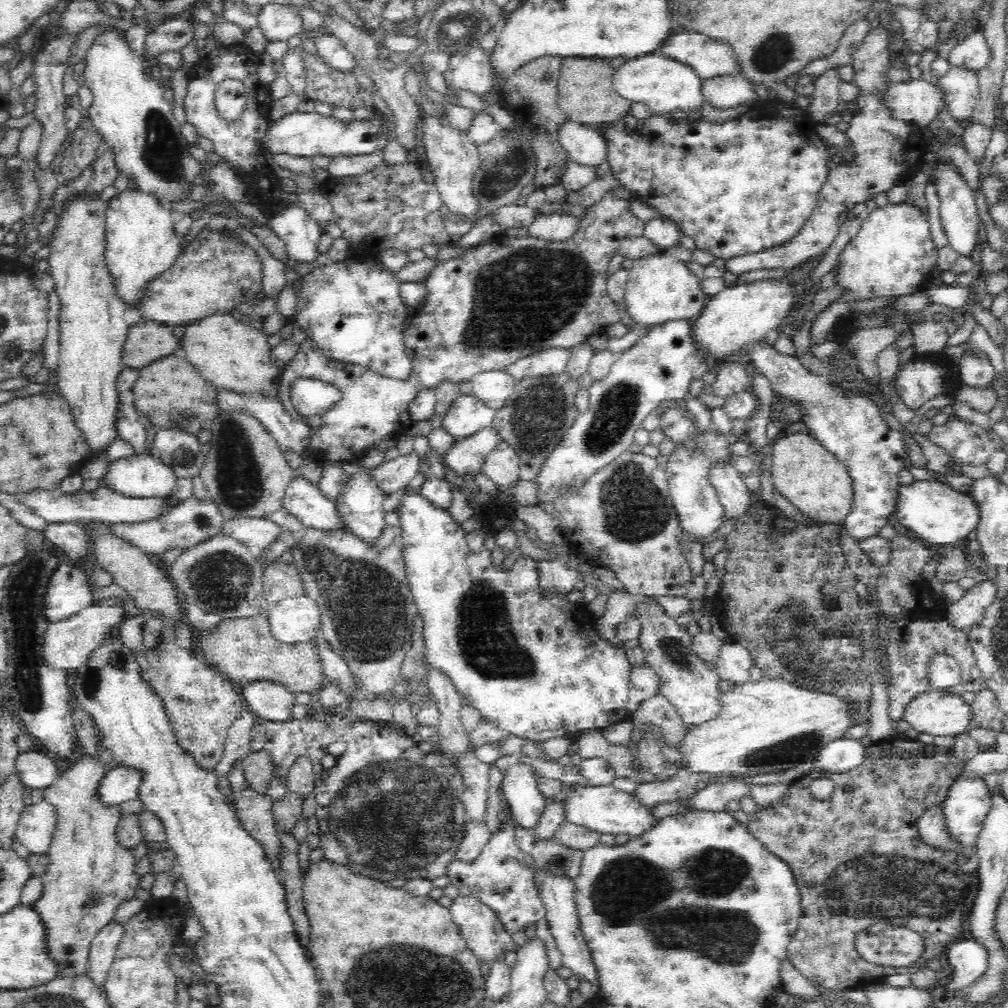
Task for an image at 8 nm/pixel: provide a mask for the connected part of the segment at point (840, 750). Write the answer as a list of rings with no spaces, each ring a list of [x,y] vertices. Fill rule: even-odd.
[[[840,738],[826,744],[818,756],[817,768],[833,773],[850,772],[866,760],[866,746],[860,739]]]

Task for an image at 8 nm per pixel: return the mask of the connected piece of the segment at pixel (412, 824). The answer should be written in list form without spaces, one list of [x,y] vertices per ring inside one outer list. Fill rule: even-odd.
[[[327,712],[327,719],[315,720],[311,718],[292,719],[281,723],[261,722],[264,732],[262,738],[265,741],[263,748],[271,756],[271,774],[272,776],[286,776],[287,770],[293,763],[293,760],[302,753],[308,753],[313,762],[313,772],[315,774],[316,793],[316,810],[315,814],[319,823],[318,833],[321,838],[320,846],[325,850],[324,858],[336,862],[336,864],[348,864],[348,868],[353,873],[362,877],[386,883],[388,886],[396,880],[407,880],[408,882],[415,879],[434,880],[442,875],[447,875],[449,866],[455,860],[460,844],[463,842],[465,834],[465,824],[468,822],[465,817],[465,808],[458,800],[455,790],[449,785],[448,772],[449,764],[445,756],[436,750],[423,752],[418,747],[418,743],[412,740],[411,736],[406,735],[406,731],[392,721],[371,721],[371,720],[352,720],[350,717],[338,717],[332,712]],[[341,740],[346,742],[346,750],[342,756],[337,758],[336,765],[325,770],[320,765],[321,758],[328,753],[327,746]]]

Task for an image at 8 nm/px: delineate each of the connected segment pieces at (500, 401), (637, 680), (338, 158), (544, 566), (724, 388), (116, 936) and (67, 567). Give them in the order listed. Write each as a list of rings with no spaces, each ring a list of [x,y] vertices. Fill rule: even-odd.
[[[506,371],[478,372],[472,380],[471,395],[484,402],[485,406],[498,410],[515,392],[517,380]]]
[[[647,663],[642,667],[632,667],[630,690],[627,702],[628,715],[636,713],[642,702],[654,698],[659,693],[659,678],[656,671]]]
[[[381,152],[361,155],[343,155],[338,153],[329,157],[328,172],[332,177],[364,175],[365,172],[383,163]]]
[[[549,560],[538,563],[540,590],[549,588],[552,592],[568,594],[574,589],[580,574],[578,571],[567,568],[558,560]]]
[[[727,362],[720,366],[717,373],[717,381],[712,383],[716,396],[725,399],[748,388],[752,379],[748,376],[748,370],[742,366],[742,362]]]
[[[111,923],[106,926],[90,943],[85,975],[92,981],[100,993],[105,993],[106,976],[113,961],[113,956],[123,935],[124,928],[120,924]]]
[[[65,559],[54,572],[46,592],[45,616],[50,622],[64,620],[91,604],[88,571]]]

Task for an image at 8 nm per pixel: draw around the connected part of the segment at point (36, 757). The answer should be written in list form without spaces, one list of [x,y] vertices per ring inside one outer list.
[[[28,751],[19,754],[15,768],[28,789],[46,790],[57,779],[59,765],[50,754]]]

